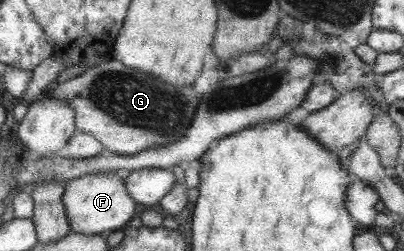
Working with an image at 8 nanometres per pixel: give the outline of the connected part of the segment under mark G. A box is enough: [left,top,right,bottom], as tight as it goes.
[53,60,198,156]

